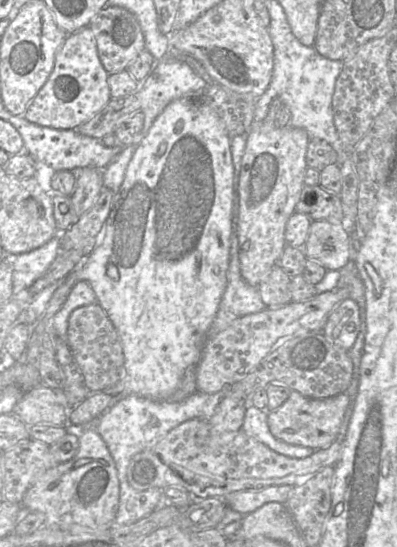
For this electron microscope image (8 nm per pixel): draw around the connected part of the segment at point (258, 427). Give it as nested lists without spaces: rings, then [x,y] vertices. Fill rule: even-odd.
[[[248,401],[241,430],[248,436],[266,445],[272,451],[286,457],[301,459],[311,456],[316,450],[319,450],[290,445],[275,438],[269,430],[267,416],[268,412],[266,410],[257,409]]]

